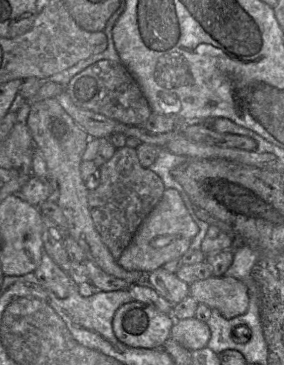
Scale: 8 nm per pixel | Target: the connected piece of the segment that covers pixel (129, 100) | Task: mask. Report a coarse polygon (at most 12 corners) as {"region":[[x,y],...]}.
{"region":[[101,60],[70,80],[79,108],[126,125],[152,113],[122,62]]}

